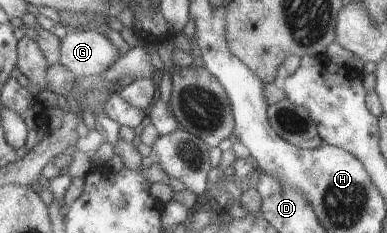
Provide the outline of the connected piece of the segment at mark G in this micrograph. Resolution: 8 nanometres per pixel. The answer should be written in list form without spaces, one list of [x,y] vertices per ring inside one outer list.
[[[96,30],[66,33],[59,39],[58,63],[76,77],[99,76],[119,57],[113,44]]]

